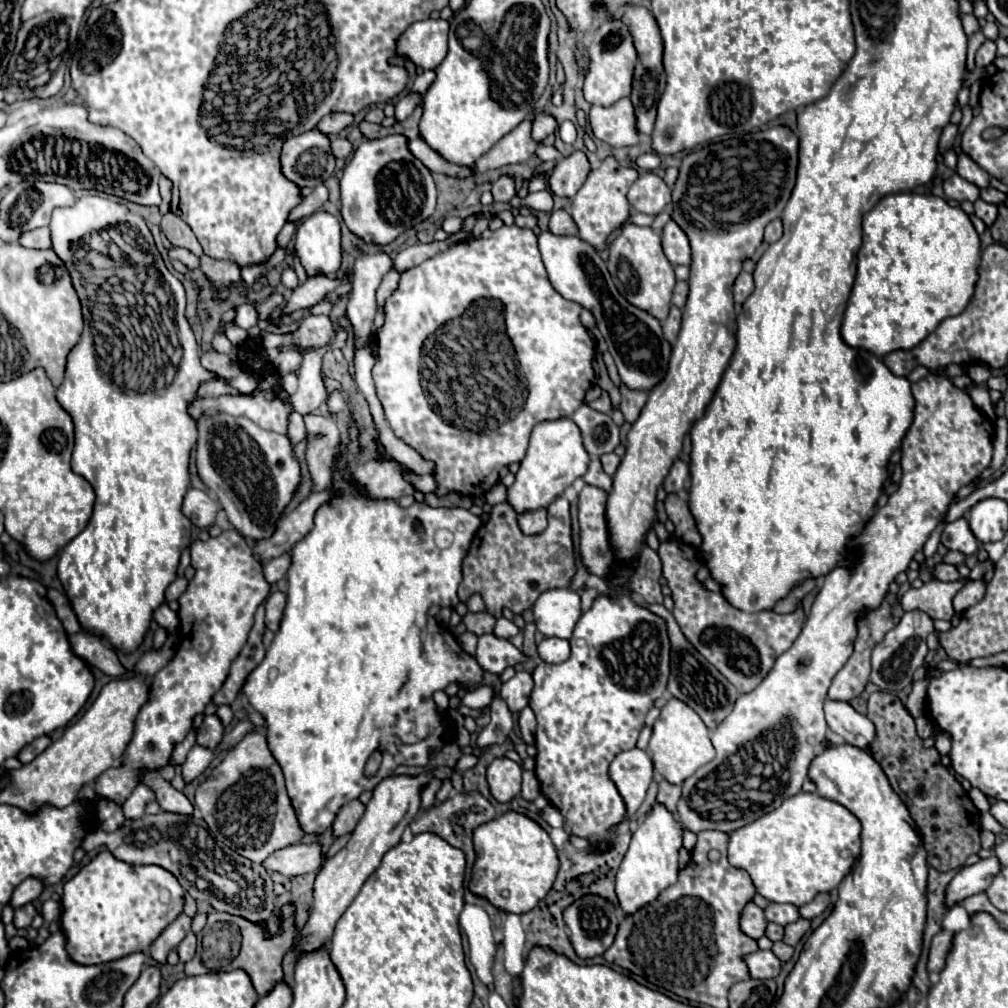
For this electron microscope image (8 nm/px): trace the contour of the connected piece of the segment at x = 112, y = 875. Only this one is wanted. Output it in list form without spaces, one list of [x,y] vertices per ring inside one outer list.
[[[102,852],[64,884],[62,908],[70,958],[80,964],[104,964],[132,952],[146,952],[156,934],[184,908],[184,888],[160,866],[128,866]]]

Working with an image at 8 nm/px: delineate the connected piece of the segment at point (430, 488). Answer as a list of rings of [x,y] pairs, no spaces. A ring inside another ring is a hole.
[[[430,474],[416,478],[416,490],[420,490],[420,492],[428,494],[428,492],[434,492],[436,488],[438,488],[438,484],[436,484],[436,478],[432,478]]]

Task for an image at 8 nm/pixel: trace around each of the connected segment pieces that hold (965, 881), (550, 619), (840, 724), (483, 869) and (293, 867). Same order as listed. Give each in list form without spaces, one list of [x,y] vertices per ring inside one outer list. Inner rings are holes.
[[[996,856],[980,860],[974,866],[964,866],[946,886],[944,892],[946,906],[952,908],[954,904],[966,900],[968,896],[984,892],[998,872],[1000,872],[1000,862],[996,862]]]
[[[554,588],[540,594],[532,606],[538,632],[544,636],[570,638],[572,630],[582,614],[580,596],[570,588]]]
[[[826,698],[824,702],[824,714],[830,730],[838,736],[842,736],[848,744],[860,746],[868,750],[868,742],[872,742],[872,722],[858,714],[848,702]]]
[[[508,810],[506,814],[480,824],[472,834],[472,842],[476,862],[472,868],[470,890],[488,898],[496,908],[524,914],[552,888],[558,870],[558,852],[548,832],[526,814]]]
[[[320,842],[294,844],[272,854],[268,862],[264,862],[264,868],[282,872],[286,876],[298,876],[298,874],[316,872],[322,866],[322,860],[324,860],[324,852]]]

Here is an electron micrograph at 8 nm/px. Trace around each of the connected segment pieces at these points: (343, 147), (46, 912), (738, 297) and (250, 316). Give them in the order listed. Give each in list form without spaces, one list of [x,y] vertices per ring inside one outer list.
[[[330,134],[328,138],[330,138],[332,154],[334,154],[336,158],[346,158],[346,156],[352,152],[352,144],[350,144],[346,138],[342,138],[342,136],[334,136],[334,134]]]
[[[46,900],[46,902],[42,904],[40,914],[44,916],[44,920],[46,920],[46,922],[52,922],[52,920],[60,914],[60,904],[58,904],[58,902],[54,902],[54,900]]]
[[[740,272],[740,276],[738,276],[736,282],[734,282],[734,300],[736,300],[738,304],[742,304],[752,292],[754,292],[754,280],[752,280],[752,274]]]
[[[242,304],[242,306],[238,306],[238,312],[236,312],[234,322],[236,322],[240,328],[252,328],[252,326],[258,322],[258,316],[256,316],[254,306],[252,306],[252,304]]]

